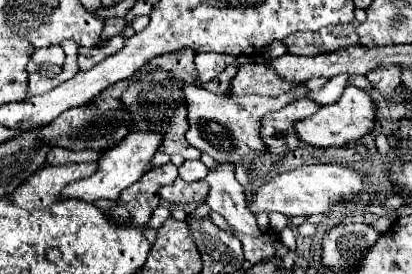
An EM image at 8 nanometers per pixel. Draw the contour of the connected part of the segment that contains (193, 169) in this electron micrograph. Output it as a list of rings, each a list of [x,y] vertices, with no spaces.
[[[184,161],[180,167],[178,167],[178,173],[184,181],[200,181],[206,177],[208,173],[208,167],[202,163],[202,161]]]

